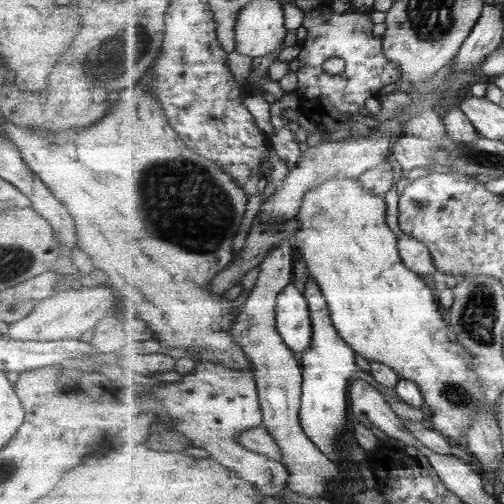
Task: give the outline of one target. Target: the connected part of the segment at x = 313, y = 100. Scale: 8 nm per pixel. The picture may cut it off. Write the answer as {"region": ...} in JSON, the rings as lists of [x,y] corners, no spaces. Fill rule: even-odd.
{"region":[[[353,8],[335,14],[313,9],[304,14],[302,26],[307,30],[307,39],[301,43],[298,54],[298,85],[292,92],[298,98],[298,110],[318,129],[335,132],[340,123],[347,124],[349,138],[371,134],[372,128],[351,120],[349,114],[357,114],[366,108],[366,100],[377,96],[379,91],[389,84],[398,83],[402,79],[403,70],[383,51],[383,38],[373,34],[373,22],[370,14],[354,12]],[[347,12],[347,13],[345,13]],[[328,57],[343,59],[346,69],[333,76],[323,71],[323,62]]]}

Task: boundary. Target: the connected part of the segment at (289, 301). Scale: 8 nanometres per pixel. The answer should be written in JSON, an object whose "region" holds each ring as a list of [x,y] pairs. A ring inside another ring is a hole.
{"region":[[[293,284],[287,286],[278,296],[276,312],[279,334],[300,356],[313,343],[314,334],[310,305],[304,292]]]}

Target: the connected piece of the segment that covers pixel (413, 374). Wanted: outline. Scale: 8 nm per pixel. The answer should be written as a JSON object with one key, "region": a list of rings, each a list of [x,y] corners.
{"region":[[[334,178],[325,184],[320,184],[315,190],[311,190],[311,192],[303,196],[303,204],[300,213],[296,214],[296,217],[297,220],[299,220],[299,230],[293,234],[296,238],[294,246],[300,253],[309,274],[316,280],[315,284],[322,289],[323,295],[326,296],[331,318],[334,327],[338,329],[339,336],[342,336],[342,339],[346,340],[347,344],[350,344],[351,348],[354,348],[354,351],[366,358],[367,361],[382,362],[395,370],[400,378],[406,378],[417,384],[417,386],[420,386],[424,396],[424,410],[428,417],[431,418],[433,429],[439,431],[452,442],[459,440],[461,436],[466,438],[466,432],[468,428],[472,426],[472,422],[476,420],[476,416],[482,411],[490,410],[486,392],[482,387],[482,380],[472,367],[474,356],[460,342],[451,342],[451,340],[449,340],[447,332],[452,330],[452,326],[449,326],[449,324],[445,322],[445,316],[443,316],[441,306],[439,306],[439,302],[437,302],[437,292],[433,292],[433,286],[429,286],[430,280],[422,277],[413,269],[407,268],[407,265],[402,261],[398,247],[398,235],[397,233],[395,235],[393,230],[387,227],[387,222],[385,222],[385,218],[387,218],[385,198],[373,192],[367,192],[361,180],[357,180],[356,178]]]}

